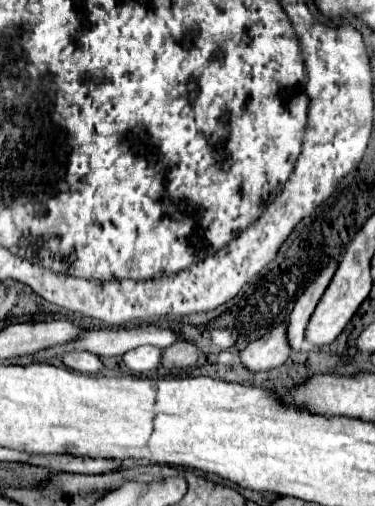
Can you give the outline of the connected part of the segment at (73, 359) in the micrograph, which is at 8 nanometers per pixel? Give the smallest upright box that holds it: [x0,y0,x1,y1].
[61,352,105,374]

